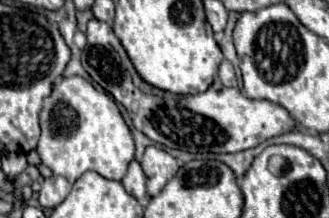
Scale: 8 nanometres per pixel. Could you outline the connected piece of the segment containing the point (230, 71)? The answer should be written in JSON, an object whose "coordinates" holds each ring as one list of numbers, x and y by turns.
{"coordinates":[[224,60,224,62,220,64,220,72,218,72,218,76,220,76,220,80,222,80,224,86,238,86,238,82,236,82,236,74,234,74,234,66,232,66,228,60]]}

